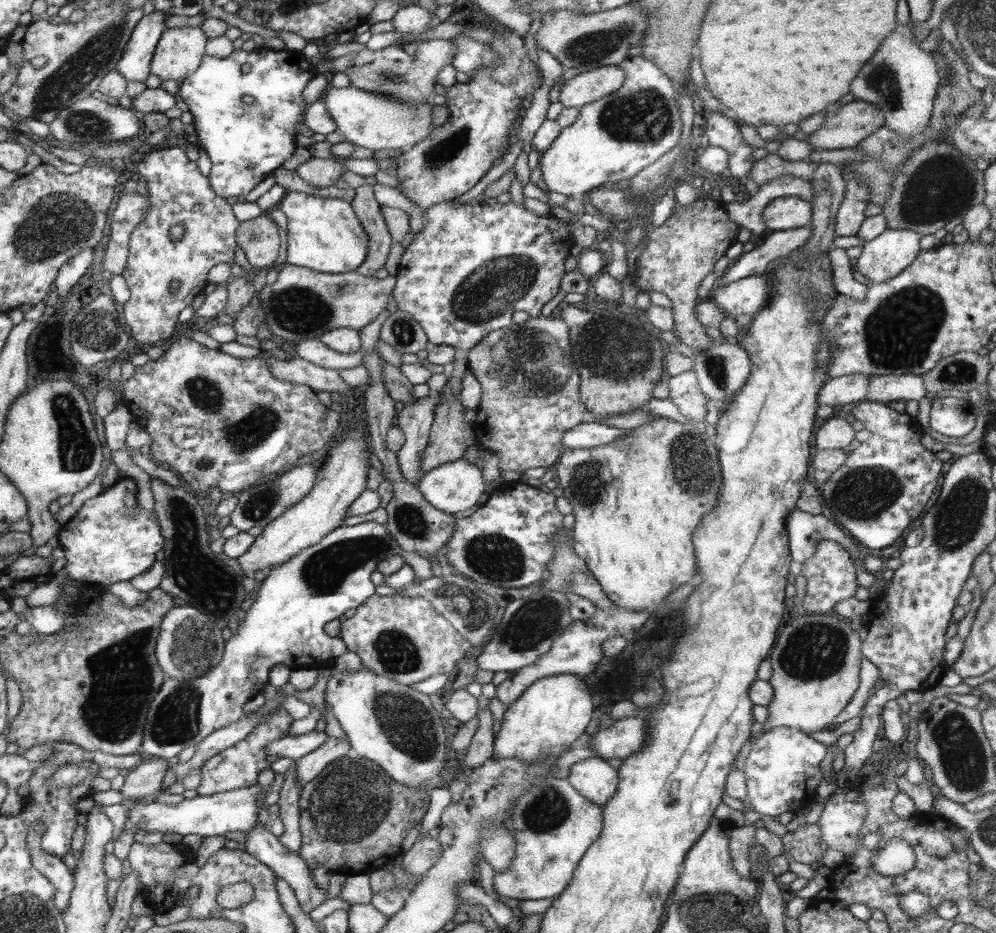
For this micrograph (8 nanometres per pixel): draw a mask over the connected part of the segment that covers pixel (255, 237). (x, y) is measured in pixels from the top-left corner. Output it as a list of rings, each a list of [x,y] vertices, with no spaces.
[[[266,214],[242,222],[237,238],[248,262],[257,271],[259,268],[270,268],[280,254],[280,228]]]

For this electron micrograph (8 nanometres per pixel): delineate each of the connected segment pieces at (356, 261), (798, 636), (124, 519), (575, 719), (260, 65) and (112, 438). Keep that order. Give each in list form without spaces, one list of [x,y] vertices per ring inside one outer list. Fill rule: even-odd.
[[[289,191],[279,203],[279,209],[288,217],[288,248],[283,263],[340,274],[355,271],[367,260],[370,235],[366,233],[351,201]]]
[[[833,613],[806,614],[800,618],[790,618],[782,634],[778,636],[769,658],[772,676],[768,681],[772,685],[774,698],[767,707],[768,719],[763,724],[765,730],[787,726],[808,734],[830,729],[836,716],[848,706],[858,690],[860,662],[864,659],[861,648],[862,640],[858,632],[850,627],[849,621]]]
[[[129,477],[121,478],[114,486],[104,488],[100,495],[84,502],[70,521],[61,525],[57,538],[65,552],[67,563],[64,569],[71,580],[97,582],[107,586],[113,582],[130,581],[136,575],[146,573],[157,562],[156,553],[163,550],[165,543],[161,526],[157,523],[157,514],[153,516],[152,511],[138,505],[136,495],[136,481]],[[132,507],[136,507],[135,515],[127,513]]]
[[[559,674],[536,679],[504,713],[500,730],[495,733],[495,752],[492,758],[517,758],[527,763],[535,763],[550,755],[560,756],[562,752],[569,750],[569,746],[578,736],[586,732],[586,726],[590,724],[593,714],[597,713],[596,708],[591,689],[581,675]]]
[[[255,48],[253,51],[234,50],[231,56],[224,58],[210,55],[203,57],[196,73],[179,83],[178,94],[188,105],[188,110],[193,116],[200,150],[206,152],[212,162],[208,178],[217,195],[233,200],[238,196],[246,196],[266,176],[292,158],[294,150],[298,148],[296,120],[305,113],[302,92],[314,76],[317,76],[314,64],[302,51],[289,51],[286,48],[283,51]],[[246,94],[254,96],[254,103],[246,104],[242,101],[242,97]],[[264,114],[268,115],[268,119],[264,119]]]
[[[121,401],[106,417],[104,417],[104,428],[106,432],[106,446],[111,451],[126,450],[126,437],[130,424],[135,420],[129,407]]]

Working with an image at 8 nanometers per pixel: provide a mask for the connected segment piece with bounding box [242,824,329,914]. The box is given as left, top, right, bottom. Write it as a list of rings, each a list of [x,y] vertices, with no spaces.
[[[257,824],[257,826],[245,832],[245,834],[248,836],[248,839],[246,839],[246,843],[242,847],[248,850],[250,854],[255,855],[260,862],[271,867],[277,876],[283,878],[291,886],[295,893],[295,898],[298,899],[298,903],[302,908],[302,912],[309,914],[327,900],[328,891],[320,888],[314,881],[310,867],[307,866],[305,860],[299,853],[290,849],[287,850],[286,846],[280,842],[280,839],[273,833],[270,833],[268,825]]]

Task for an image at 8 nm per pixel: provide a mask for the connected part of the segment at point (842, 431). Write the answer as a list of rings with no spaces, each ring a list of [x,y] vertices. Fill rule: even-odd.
[[[836,415],[826,419],[824,426],[816,432],[816,448],[822,449],[843,449],[855,439],[856,430],[846,419]]]

